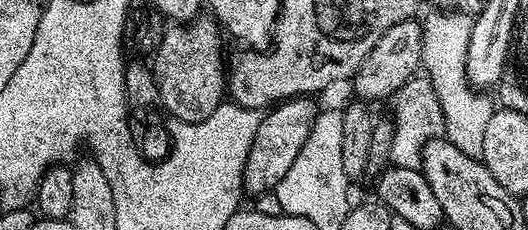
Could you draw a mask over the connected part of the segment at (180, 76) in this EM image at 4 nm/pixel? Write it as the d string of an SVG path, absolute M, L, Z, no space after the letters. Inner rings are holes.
M196 18L186 25L175 25L164 30L163 40L153 51L153 70L155 80L159 86L159 102L166 114L172 119L179 119L183 123L200 123L205 121L224 102L227 86L227 72L225 70L225 55L223 59L223 43L219 40L221 31L210 18Z

